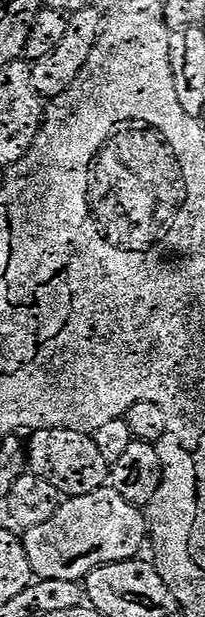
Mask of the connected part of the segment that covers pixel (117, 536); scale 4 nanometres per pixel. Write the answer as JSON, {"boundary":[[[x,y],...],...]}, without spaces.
{"boundary":[[[102,487],[94,493],[82,497],[70,497],[62,500],[59,511],[47,523],[28,530],[23,540],[29,561],[33,564],[33,575],[37,581],[79,581],[84,582],[91,571],[101,565],[110,565],[120,561],[132,561],[144,547],[150,536],[146,514],[138,506],[127,503],[112,487]]]}

